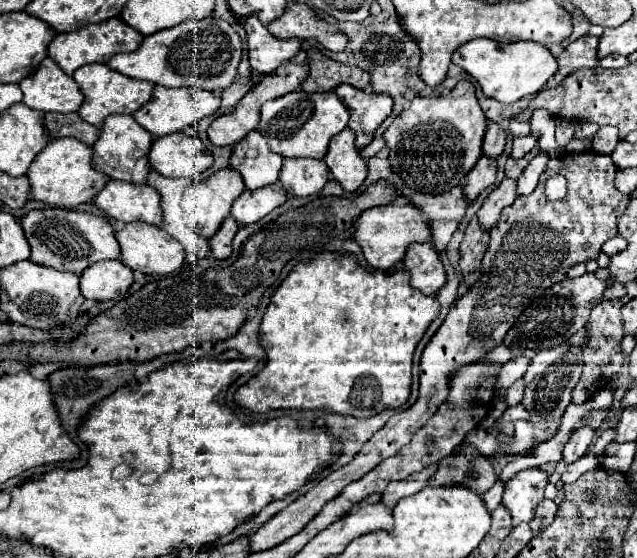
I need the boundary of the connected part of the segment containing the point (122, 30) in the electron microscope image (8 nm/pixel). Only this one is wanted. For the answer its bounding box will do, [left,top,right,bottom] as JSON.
[48,17,142,75]

